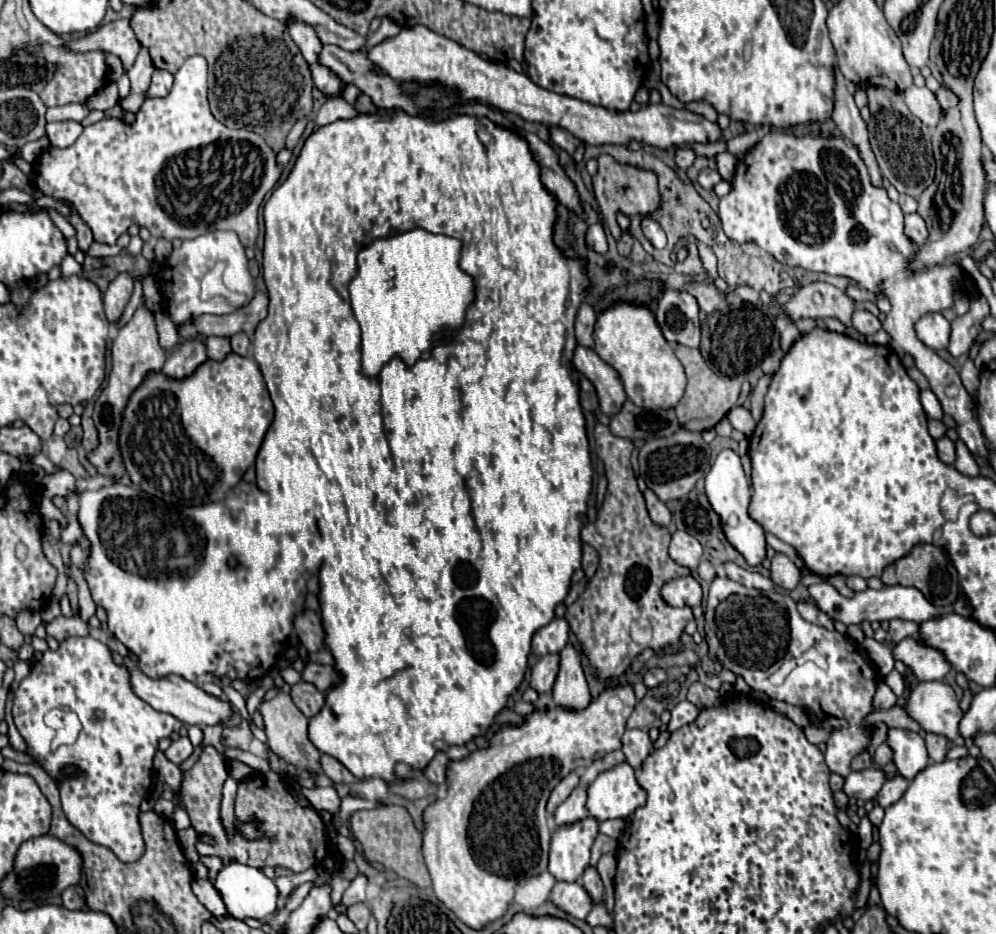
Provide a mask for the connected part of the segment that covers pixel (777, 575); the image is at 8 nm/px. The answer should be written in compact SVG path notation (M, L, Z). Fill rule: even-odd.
M776 553L770 561L772 561L772 565L770 565L772 581L778 587L794 589L800 583L800 569L784 553Z

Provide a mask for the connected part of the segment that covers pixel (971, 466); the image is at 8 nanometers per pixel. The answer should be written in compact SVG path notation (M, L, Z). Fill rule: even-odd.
M960 439L956 441L956 461L954 461L952 467L966 477L976 477L980 473L974 457L970 455L970 451L964 447L964 443Z

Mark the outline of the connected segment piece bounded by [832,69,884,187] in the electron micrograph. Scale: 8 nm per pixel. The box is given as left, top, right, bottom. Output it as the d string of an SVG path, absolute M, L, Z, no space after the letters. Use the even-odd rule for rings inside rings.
M836 69L836 105L834 105L832 119L834 119L836 127L840 129L840 133L858 149L860 159L868 167L872 185L874 187L884 187L884 177L882 177L882 173L878 169L878 163L874 159L874 153L870 149L866 123L862 121L860 111L854 103L854 97L848 93L848 89L844 85L844 77L838 69Z

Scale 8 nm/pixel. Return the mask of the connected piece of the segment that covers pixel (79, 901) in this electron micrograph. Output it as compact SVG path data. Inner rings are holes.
M78 885L68 887L68 889L62 893L62 903L64 903L64 907L70 909L70 911L82 909L82 905L84 905L84 893L82 893L82 889L80 889Z

